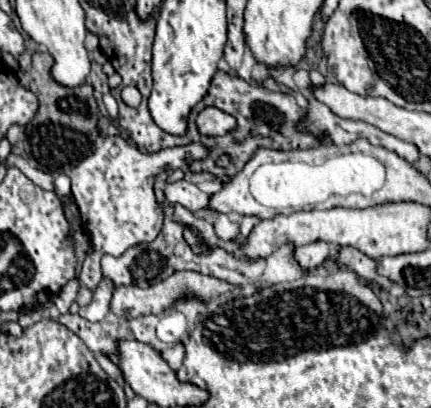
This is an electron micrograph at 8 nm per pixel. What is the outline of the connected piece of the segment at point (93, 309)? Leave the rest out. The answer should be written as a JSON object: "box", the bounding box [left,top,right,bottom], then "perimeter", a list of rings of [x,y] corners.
{"box":[80,278,112,322],"perimeter":[[[102,278],[100,284],[96,286],[94,294],[92,294],[92,302],[88,306],[82,306],[80,308],[80,316],[90,320],[90,322],[98,322],[98,320],[104,320],[104,316],[110,312],[110,298],[112,298],[112,280],[108,278]]]}

